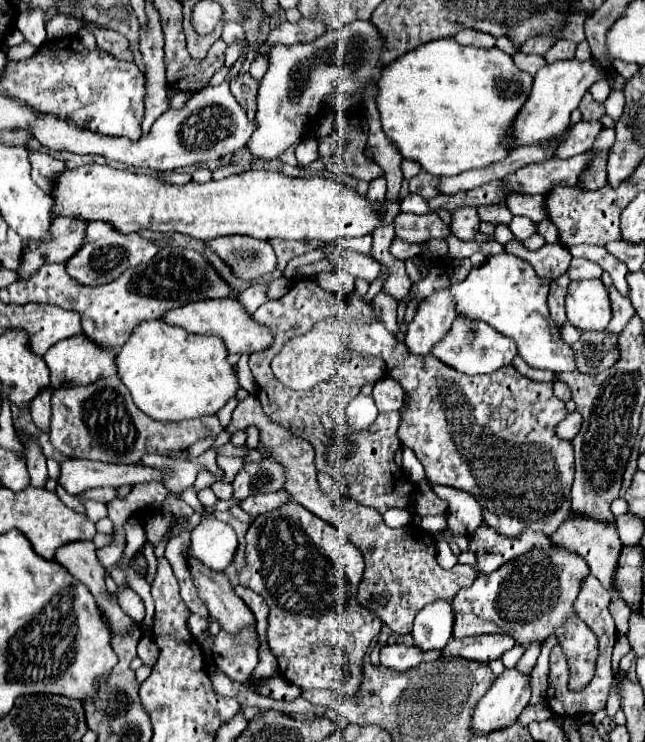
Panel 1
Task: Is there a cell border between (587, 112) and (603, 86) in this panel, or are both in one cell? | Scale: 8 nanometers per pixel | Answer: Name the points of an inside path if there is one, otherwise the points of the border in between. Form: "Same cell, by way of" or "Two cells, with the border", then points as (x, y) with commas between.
Two cells, with the border (589, 92), (593, 96), (593, 99), (597, 101), (597, 103), (603, 104)

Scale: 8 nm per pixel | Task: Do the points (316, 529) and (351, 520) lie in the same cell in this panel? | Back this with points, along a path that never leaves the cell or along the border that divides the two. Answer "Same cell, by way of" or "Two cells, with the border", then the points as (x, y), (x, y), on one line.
Two cells, with the border (302, 506), (311, 513), (314, 513), (318, 518), (329, 523), (329, 525), (333, 525), (334, 528), (340, 530), (357, 547)

